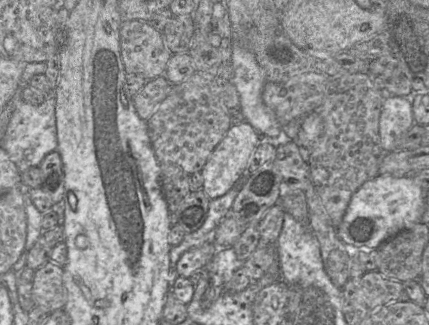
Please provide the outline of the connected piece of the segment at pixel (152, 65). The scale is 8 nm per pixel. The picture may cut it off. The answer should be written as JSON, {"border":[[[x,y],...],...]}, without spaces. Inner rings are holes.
{"border":[[[140,20],[121,24],[120,52],[125,73],[140,75],[147,81],[163,76],[172,56],[162,32]]]}

